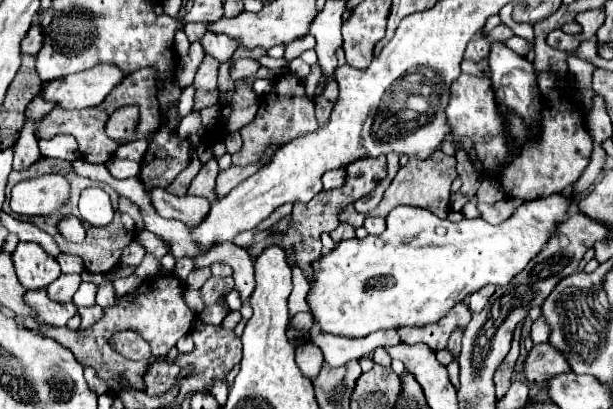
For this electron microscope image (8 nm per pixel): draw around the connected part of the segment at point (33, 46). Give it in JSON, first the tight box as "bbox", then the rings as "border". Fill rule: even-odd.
{"bbox":[22,23,42,55],"border":[[[34,23],[34,27],[22,39],[22,53],[36,55],[40,51],[40,47],[42,47],[42,29],[38,23]]]}

